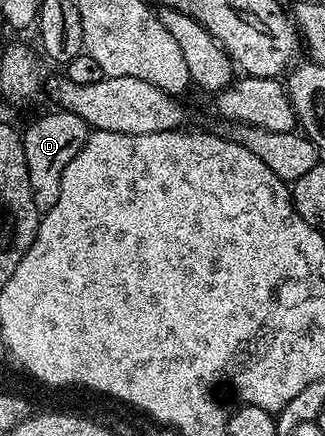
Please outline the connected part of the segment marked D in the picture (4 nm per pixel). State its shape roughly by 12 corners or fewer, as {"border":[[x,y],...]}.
{"border":[[59,108],[22,134],[30,192],[58,204],[62,172],[90,133]]}

